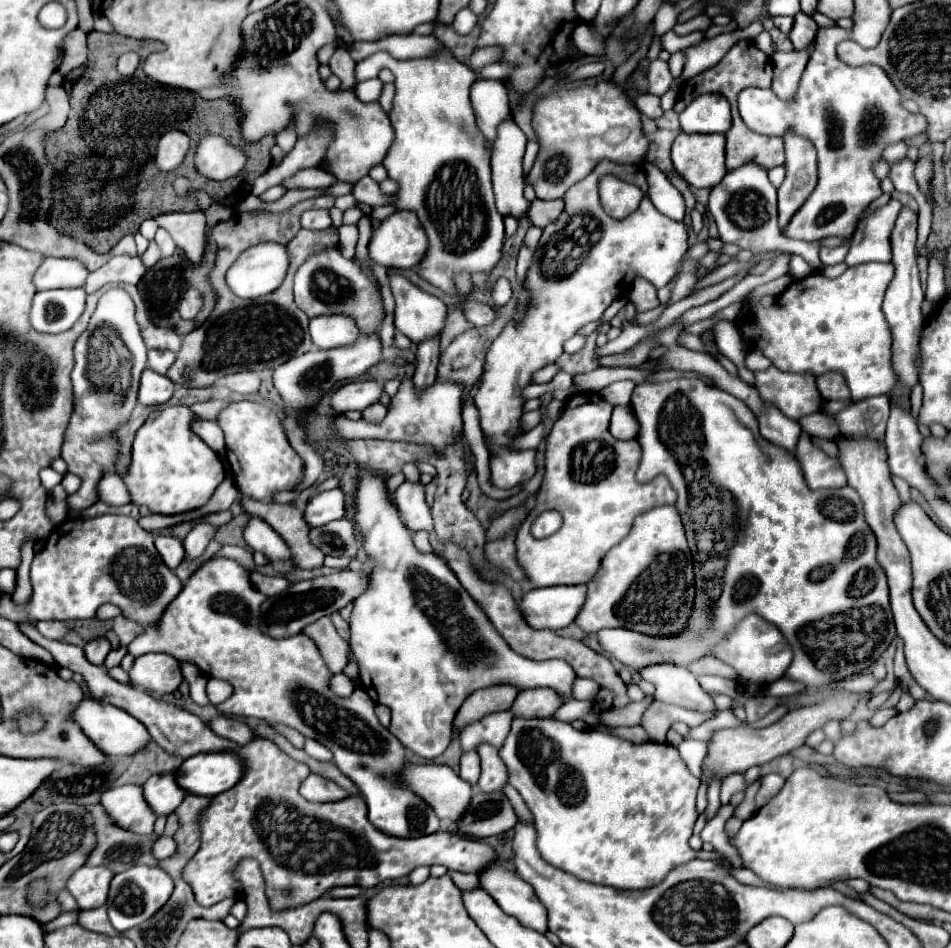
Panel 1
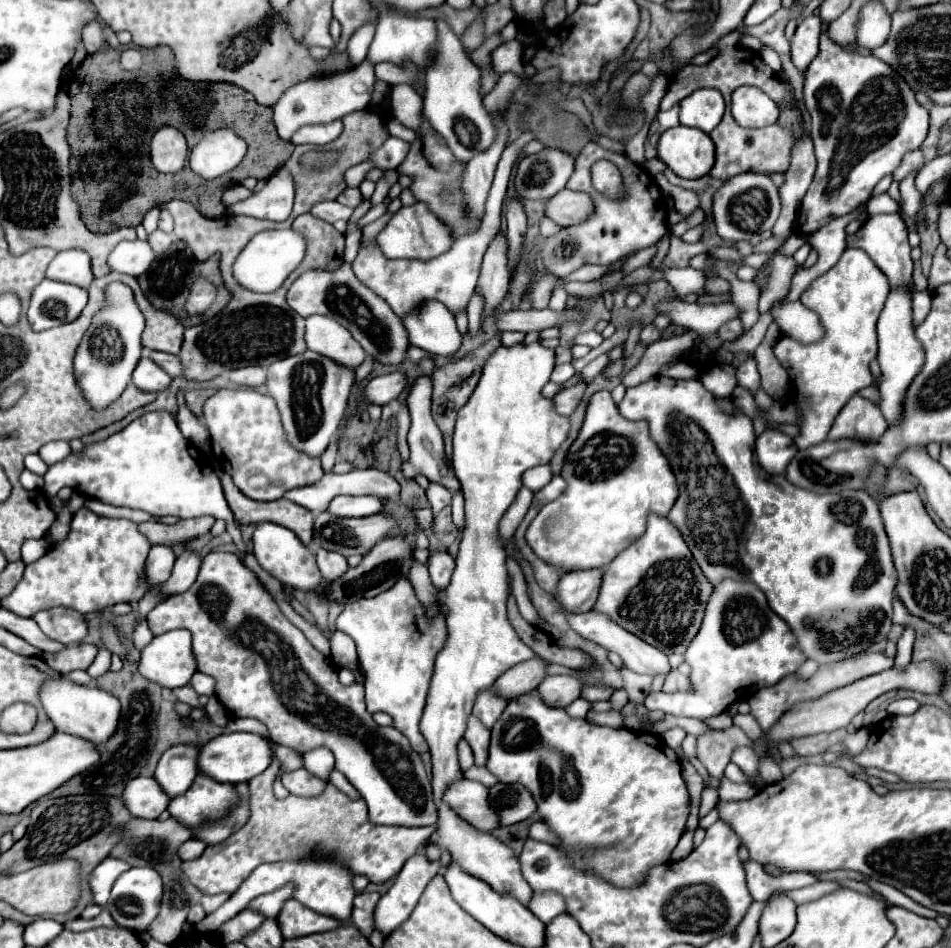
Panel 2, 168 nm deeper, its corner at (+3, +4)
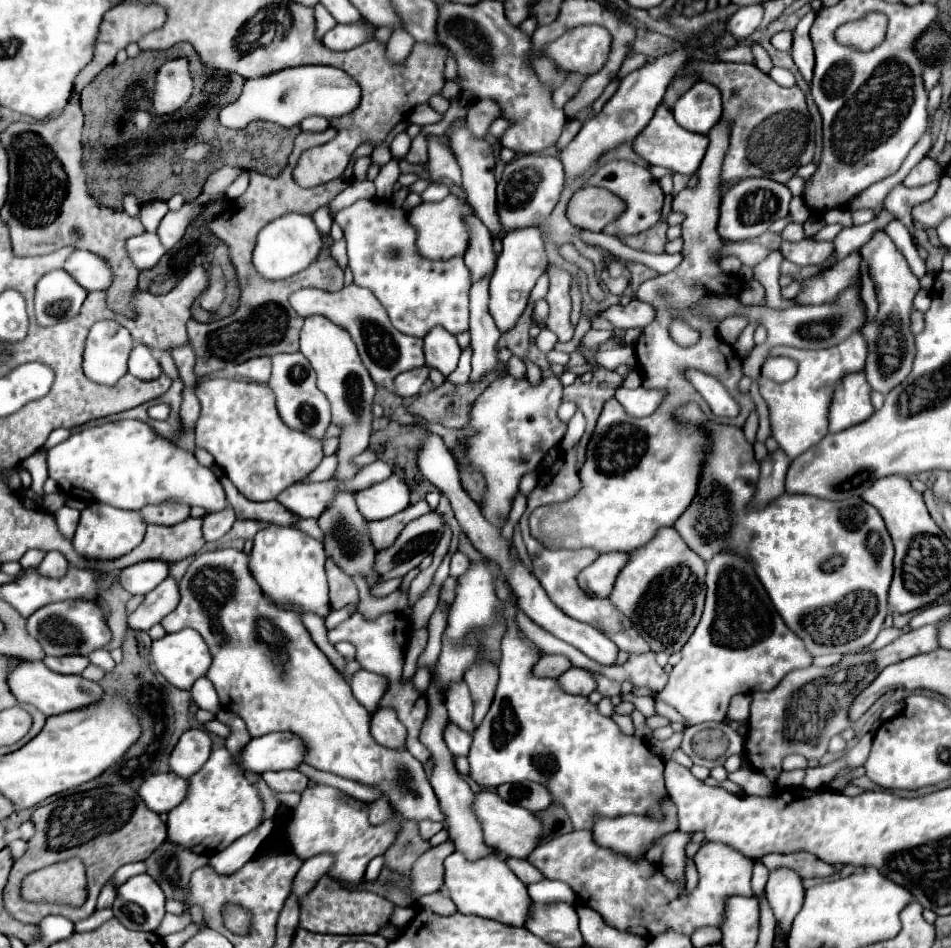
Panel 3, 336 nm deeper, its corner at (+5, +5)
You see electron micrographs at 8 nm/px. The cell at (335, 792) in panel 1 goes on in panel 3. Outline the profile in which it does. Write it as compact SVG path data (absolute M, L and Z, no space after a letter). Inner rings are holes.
M298 770L264 772L264 782L276 792L302 792L308 786L308 778Z

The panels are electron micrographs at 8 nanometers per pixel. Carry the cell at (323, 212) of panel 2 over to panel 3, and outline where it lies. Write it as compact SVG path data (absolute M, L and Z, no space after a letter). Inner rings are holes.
M380 198L358 200L340 210L334 220L340 224L346 238L354 282L374 292L396 330L416 338L424 338L434 326L442 326L454 336L470 330L470 274L466 274L464 260L430 260L420 256L416 248L416 230L402 208Z

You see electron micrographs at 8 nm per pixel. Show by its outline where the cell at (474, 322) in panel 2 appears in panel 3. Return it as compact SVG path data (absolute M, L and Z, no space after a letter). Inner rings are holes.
M466 348L462 352L462 356L460 356L458 368L448 376L448 382L452 382L452 384L464 384L464 382L468 382L468 378L470 378L470 356L472 356L472 350Z

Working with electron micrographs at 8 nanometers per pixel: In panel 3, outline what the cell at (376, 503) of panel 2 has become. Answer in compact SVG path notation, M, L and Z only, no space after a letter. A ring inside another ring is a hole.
M392 474L386 482L356 492L356 502L366 520L390 518L410 506L410 488L404 478Z

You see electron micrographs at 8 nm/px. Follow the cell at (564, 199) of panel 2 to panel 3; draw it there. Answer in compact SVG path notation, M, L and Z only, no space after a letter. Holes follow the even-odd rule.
M588 186L572 196L568 204L568 218L584 230L602 232L604 226L614 222L624 212L624 208L624 200L610 190Z

